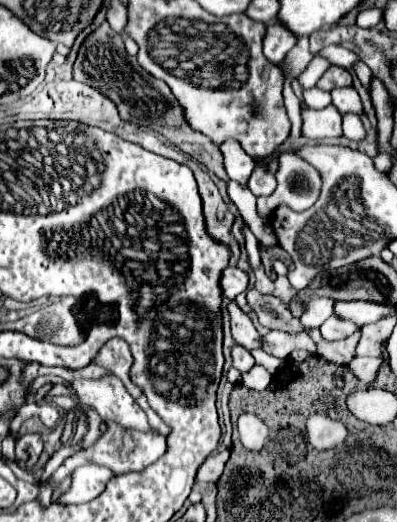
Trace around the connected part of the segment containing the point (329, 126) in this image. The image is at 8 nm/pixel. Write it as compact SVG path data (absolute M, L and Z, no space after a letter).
M335 105L325 109L303 109L303 133L307 137L339 137L341 135L341 113Z

